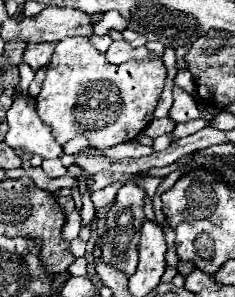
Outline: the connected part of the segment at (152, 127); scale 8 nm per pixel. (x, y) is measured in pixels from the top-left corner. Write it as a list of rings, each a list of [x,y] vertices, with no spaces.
[[[158,118],[158,120],[152,120],[150,124],[148,124],[148,128],[144,128],[144,132],[142,132],[142,136],[150,136],[150,138],[158,138],[158,136],[162,136],[162,134],[168,134],[168,132],[172,132],[174,130],[174,120],[172,118]]]

